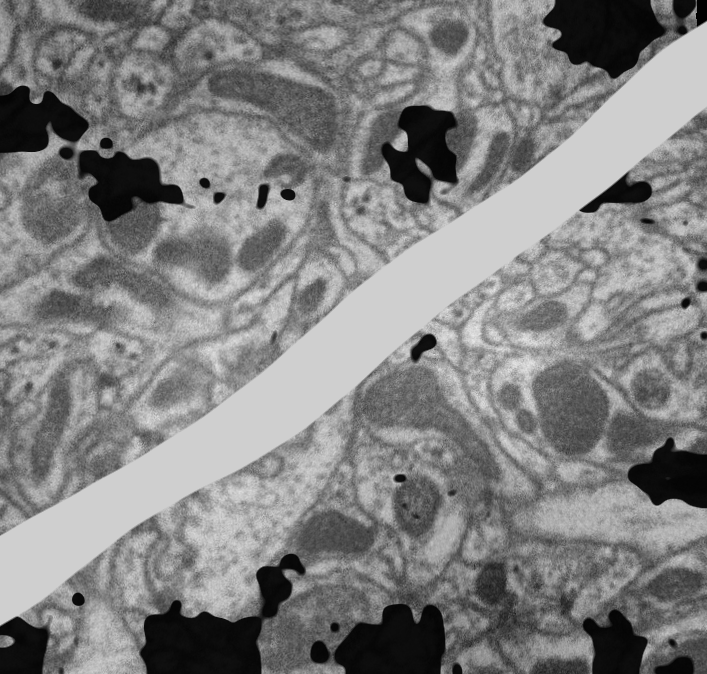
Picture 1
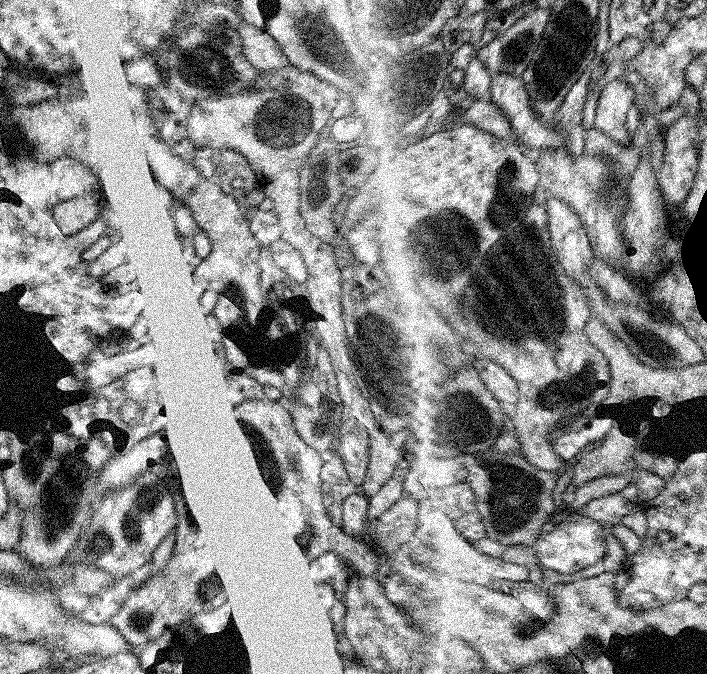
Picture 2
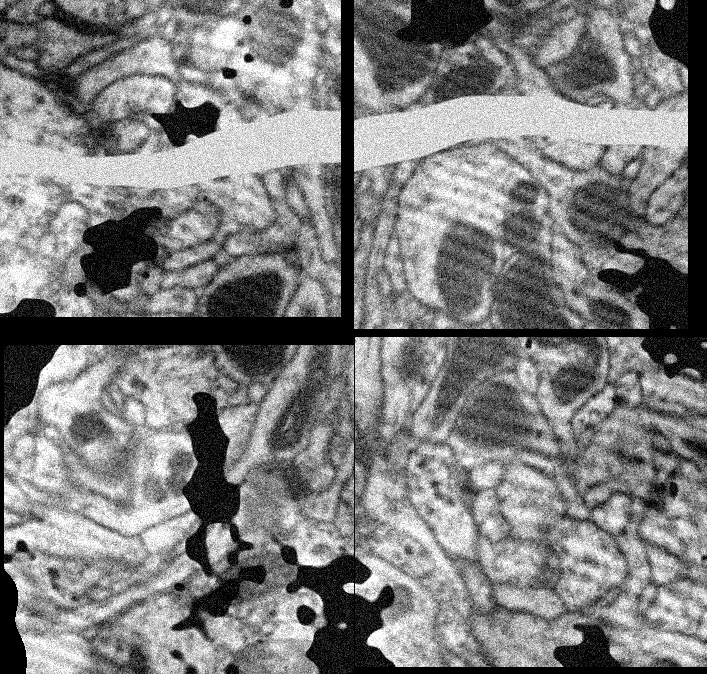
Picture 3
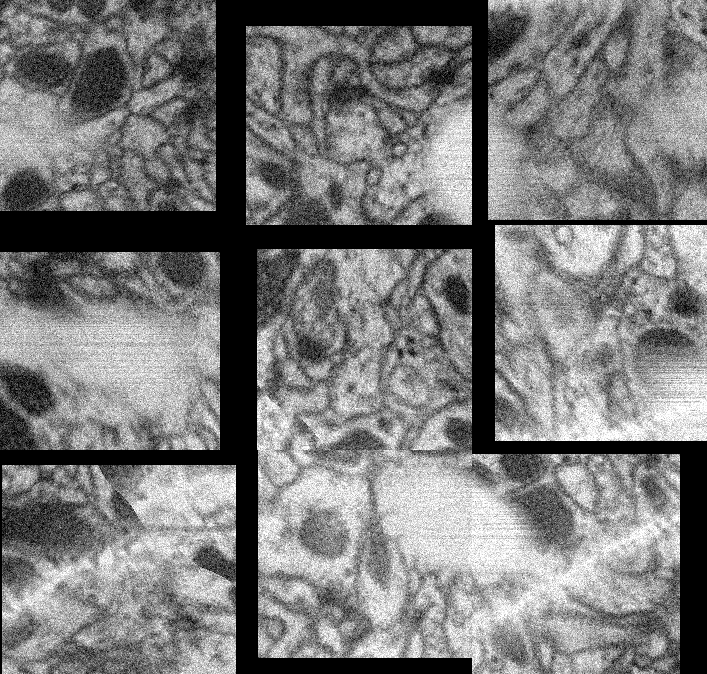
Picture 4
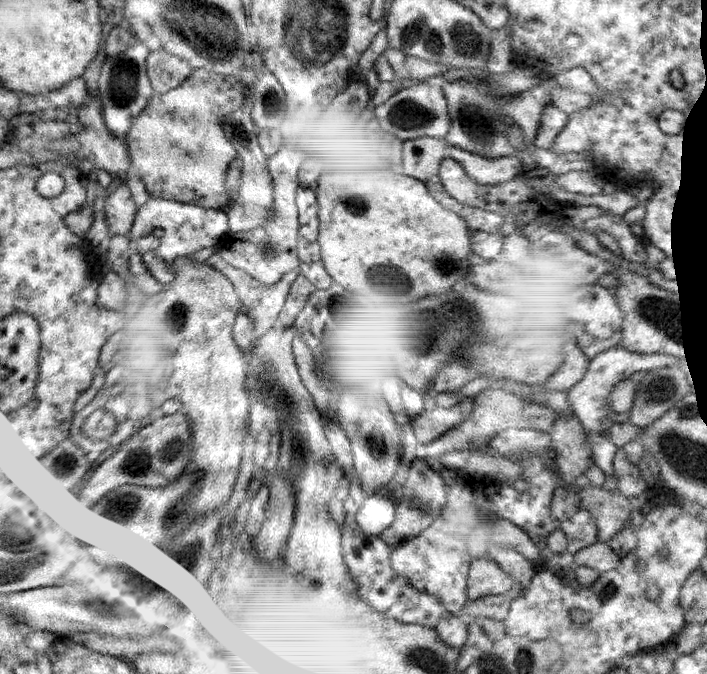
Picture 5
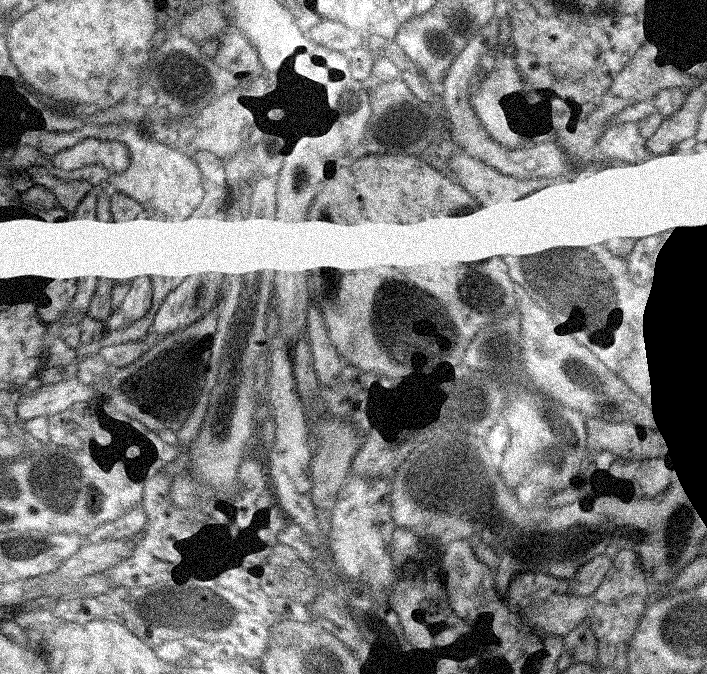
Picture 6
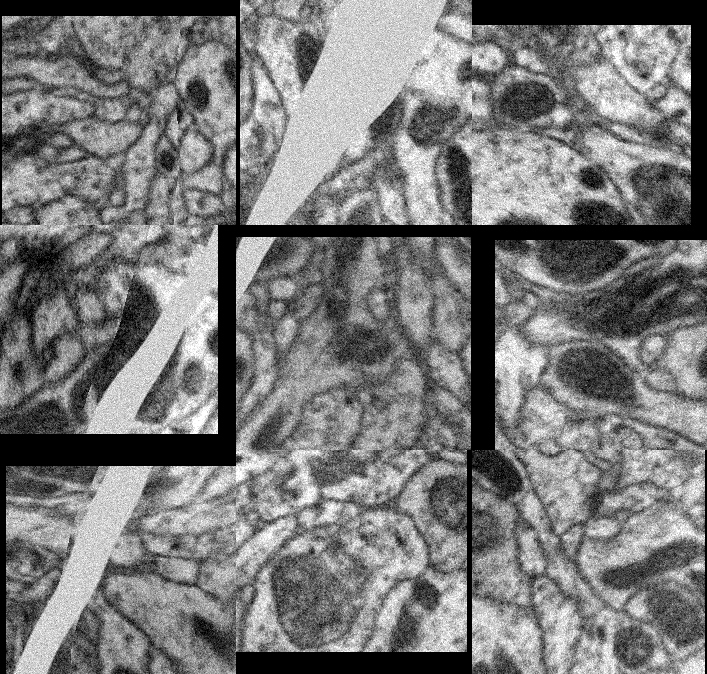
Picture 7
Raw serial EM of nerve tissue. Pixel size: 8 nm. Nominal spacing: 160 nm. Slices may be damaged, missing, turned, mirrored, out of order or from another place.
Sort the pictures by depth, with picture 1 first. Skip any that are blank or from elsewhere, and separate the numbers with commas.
1, 7, 6, 3, 2, 4, 5

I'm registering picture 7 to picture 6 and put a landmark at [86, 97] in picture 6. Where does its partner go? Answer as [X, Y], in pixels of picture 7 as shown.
[137, 46]

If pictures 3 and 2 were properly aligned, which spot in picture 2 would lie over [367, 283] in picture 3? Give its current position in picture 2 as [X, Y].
[336, 270]

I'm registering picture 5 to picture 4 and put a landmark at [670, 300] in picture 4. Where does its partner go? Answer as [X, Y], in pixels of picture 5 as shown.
[328, 305]

